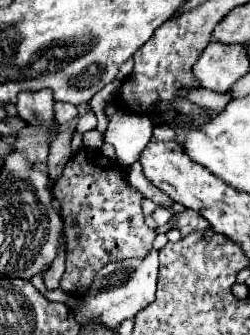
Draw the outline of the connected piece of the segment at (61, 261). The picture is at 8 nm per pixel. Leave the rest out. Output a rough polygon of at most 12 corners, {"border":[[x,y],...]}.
{"border":[[62,236],[58,255],[42,274],[49,290],[60,287],[65,270],[66,238]]}

